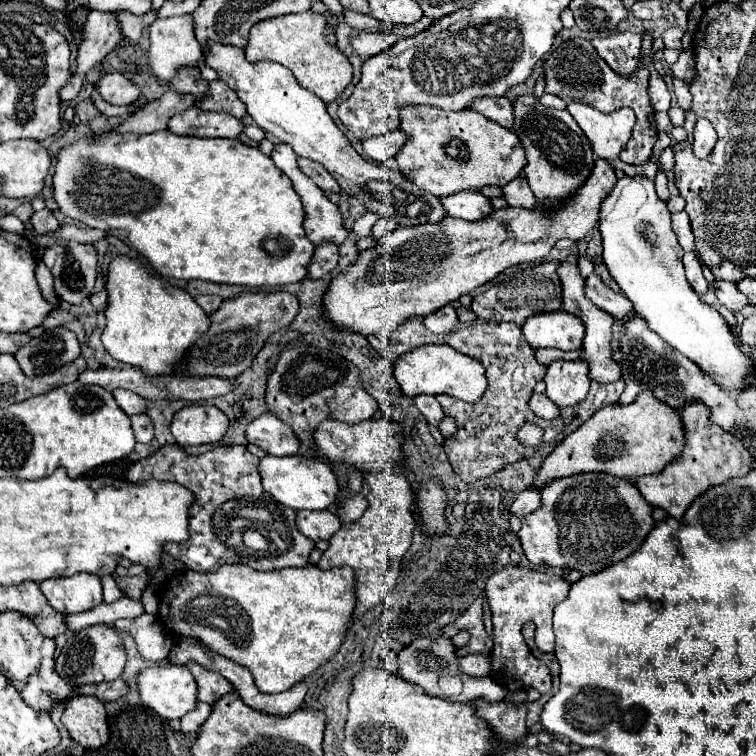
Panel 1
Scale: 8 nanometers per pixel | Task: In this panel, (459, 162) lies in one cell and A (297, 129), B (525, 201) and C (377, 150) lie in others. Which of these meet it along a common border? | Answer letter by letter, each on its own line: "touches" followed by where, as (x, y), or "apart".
A: touches (415, 183)
B: touches (511, 180)
C: touches (404, 143)

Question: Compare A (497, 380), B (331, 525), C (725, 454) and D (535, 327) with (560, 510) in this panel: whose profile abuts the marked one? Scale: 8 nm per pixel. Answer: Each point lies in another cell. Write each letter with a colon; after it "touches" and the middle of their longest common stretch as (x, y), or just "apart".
A: apart
B: apart
C: touches (642, 495)
D: apart

